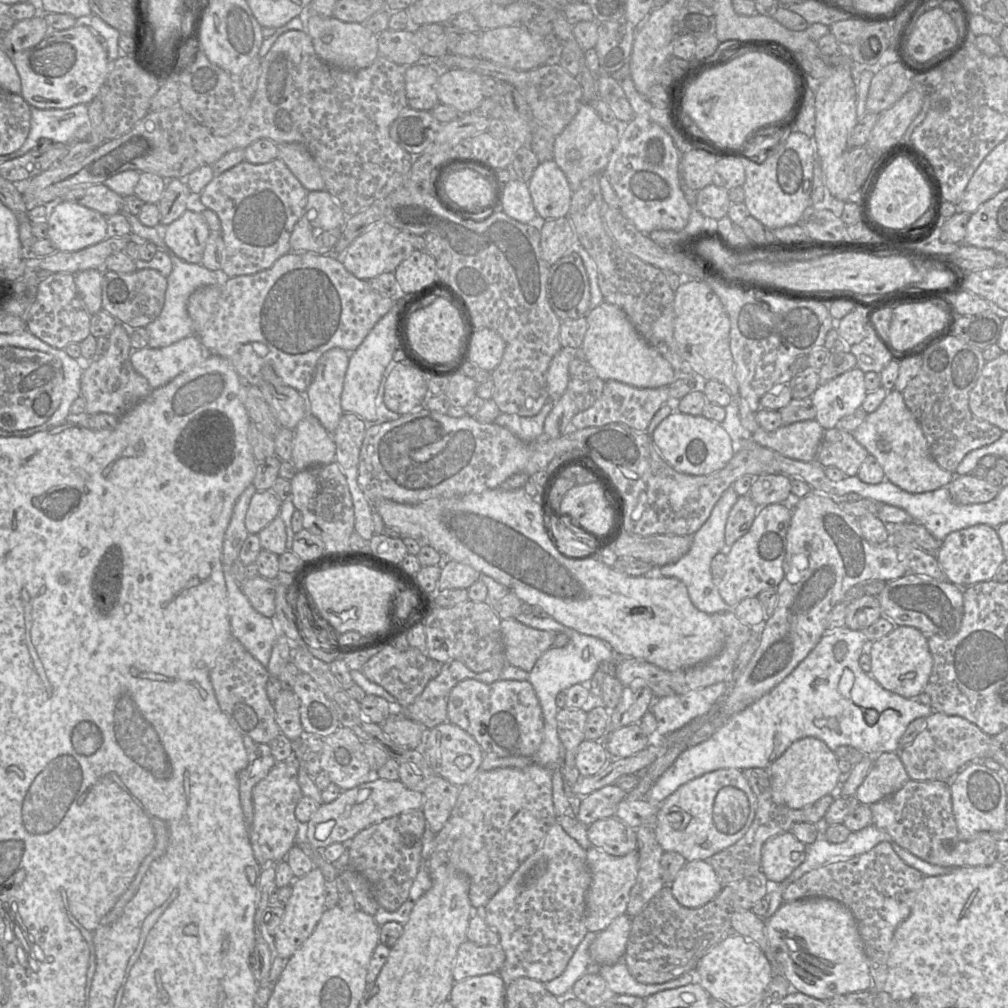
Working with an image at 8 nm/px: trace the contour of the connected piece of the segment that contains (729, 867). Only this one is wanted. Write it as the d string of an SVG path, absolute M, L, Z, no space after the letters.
M749 768L743 770L743 774L757 798L755 818L750 828L741 839L732 846L714 854L708 860L715 870L719 880L724 885L738 884L742 879L761 870L762 847L769 838L790 831L791 827L795 823L809 822L817 824L819 820L824 818L828 808L837 796L837 794L826 795L805 808L792 809L778 804L773 800L769 770L762 768Z

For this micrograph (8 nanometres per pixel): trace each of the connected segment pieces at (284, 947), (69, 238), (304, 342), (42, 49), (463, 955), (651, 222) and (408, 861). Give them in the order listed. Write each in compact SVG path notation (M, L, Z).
M314 867L305 876L295 878L291 886L291 897L284 908L283 919L274 936L274 955L286 960L308 939L326 910L324 904L326 881L319 868Z
M58 200L48 218L48 239L56 251L75 252L107 238L107 217L74 202Z
M289 252L280 257L268 269L255 274L228 277L226 282L221 286L218 311L213 322L209 328L196 335L199 337L206 352L228 360L245 384L260 386L262 383L261 369L269 365L286 385L296 389L298 392L305 392L313 379L316 364L325 352L335 347L346 350L347 352L353 352L362 343L375 324L388 313L394 305L394 299L382 296L370 287L367 280L358 279L347 271L343 263L337 259L336 255L312 252Z
M83 22L66 30L49 30L34 47L9 56L20 76L22 97L31 107L38 109L88 105L99 94L111 67L98 36Z
M467 939L459 946L452 970L453 978L457 982L468 977L498 973L505 958L500 945L481 946Z
M635 115L627 124L621 125L621 136L603 171L620 200L620 210L625 217L644 234L655 230L680 231L689 220L690 205L681 189L679 175L679 151L672 137L648 117Z
M422 809L408 810L368 826L357 833L347 844L349 867L366 878L379 907L393 912L407 900L421 865L422 836L426 827L427 823Z

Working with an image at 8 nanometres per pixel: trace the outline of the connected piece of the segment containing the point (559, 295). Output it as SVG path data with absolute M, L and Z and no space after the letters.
M576 251L568 252L550 266L547 300L562 321L588 313L590 284L583 261Z

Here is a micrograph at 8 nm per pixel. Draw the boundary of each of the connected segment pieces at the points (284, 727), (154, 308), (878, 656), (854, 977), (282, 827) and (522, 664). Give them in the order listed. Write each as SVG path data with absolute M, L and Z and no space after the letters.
M282 689L273 705L281 733L292 742L304 739L305 732L300 721L299 699L294 691Z
M154 269L132 273L102 271L102 309L127 328L146 327L161 313L167 289L167 278Z
M895 626L889 634L867 645L863 652L871 658L869 674L884 689L905 698L917 699L926 688L932 672L933 657L927 637L917 628Z
M829 898L783 903L765 920L766 935L782 974L795 991L829 1001L835 996L872 990L868 957L851 910Z
M293 755L284 761L276 762L268 775L252 790L254 817L249 827L249 836L254 857L261 870L262 866L285 860L289 850L296 845L298 820L295 808L303 797L298 783L299 766L299 760Z
M516 618L501 621L504 654L508 664L529 672L557 634L529 627Z

